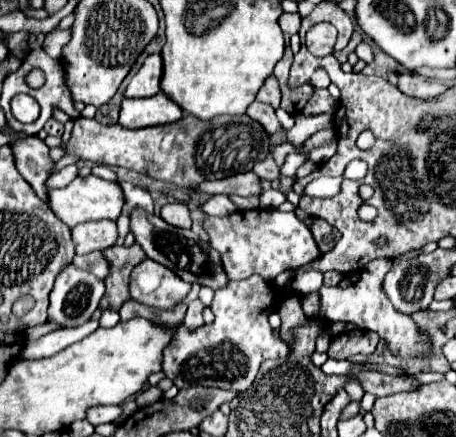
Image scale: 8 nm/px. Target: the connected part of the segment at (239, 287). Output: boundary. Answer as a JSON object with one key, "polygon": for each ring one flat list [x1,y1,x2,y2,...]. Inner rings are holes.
{"polygon":[[252,275,248,279,229,280,224,287,216,291,210,309,214,314,214,323,198,327,198,331,188,331,184,325,176,331,176,339,172,339,172,347,164,353,162,359,162,371,174,381,178,389,188,389,194,385,204,387,220,387,220,389,232,389,232,391,246,391,264,359,276,359,288,355,288,345,274,339,272,327,268,325,268,315,274,313,280,305,280,291,266,283,260,275]]}

